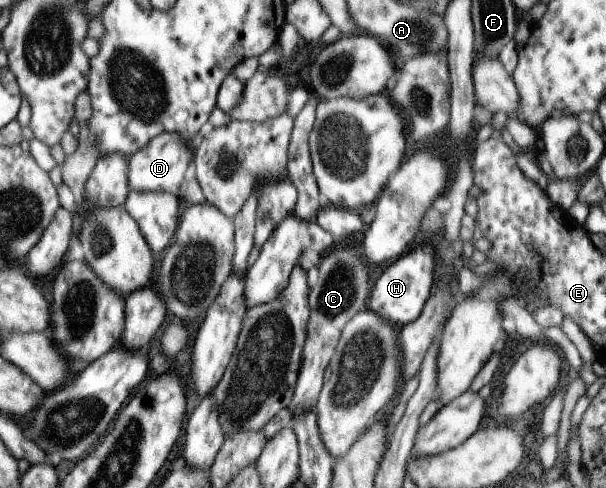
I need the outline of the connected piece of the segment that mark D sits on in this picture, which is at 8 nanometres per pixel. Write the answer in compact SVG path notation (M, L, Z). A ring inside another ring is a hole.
M161 133L142 144L128 158L126 172L128 187L134 191L165 191L178 196L179 186L185 180L185 172L191 162L192 149L190 149L177 133Z

